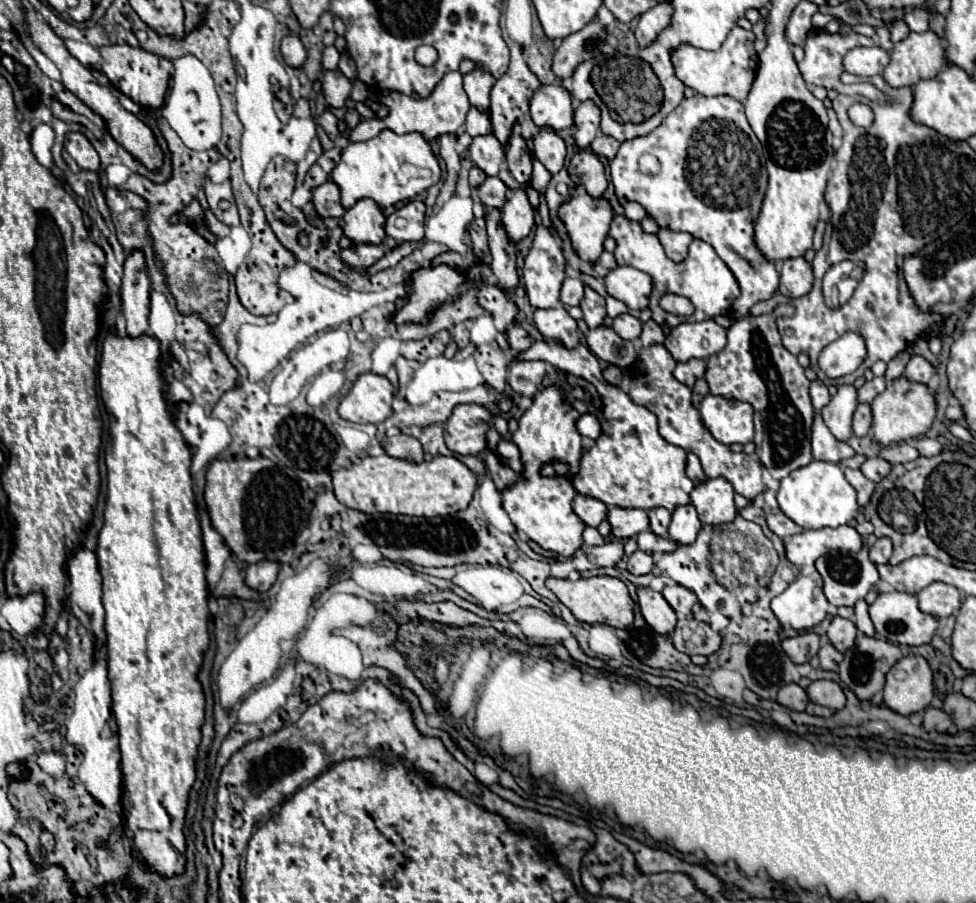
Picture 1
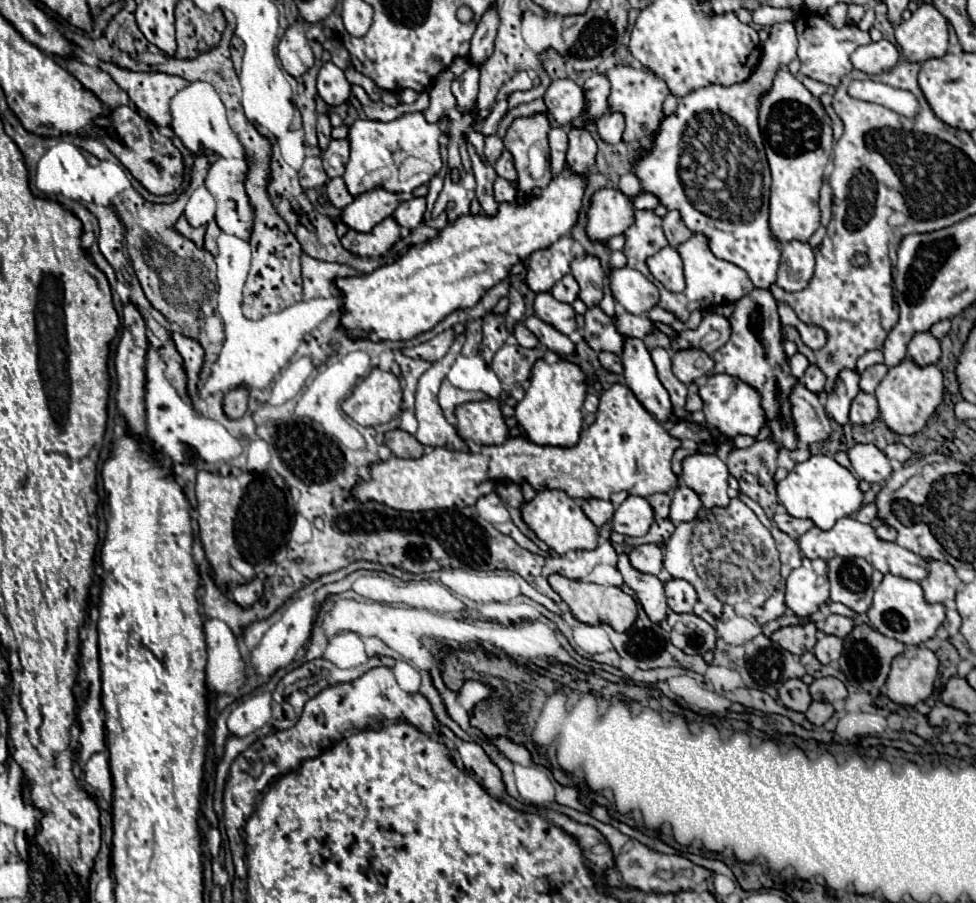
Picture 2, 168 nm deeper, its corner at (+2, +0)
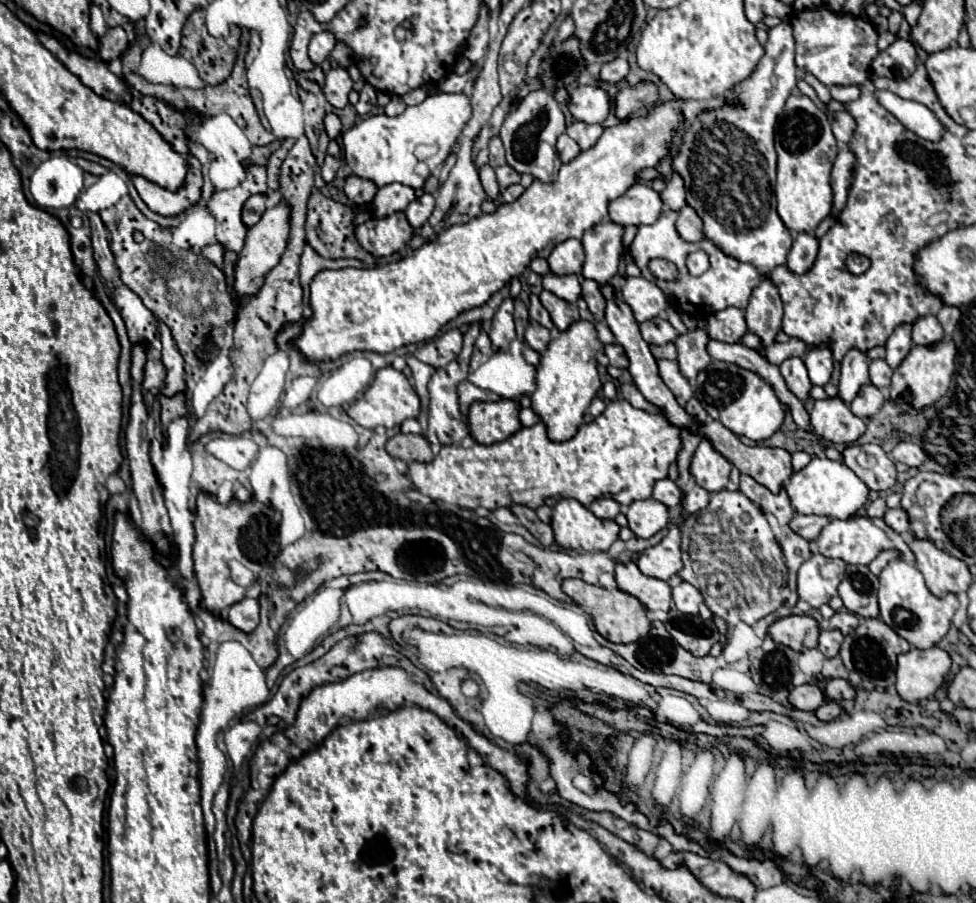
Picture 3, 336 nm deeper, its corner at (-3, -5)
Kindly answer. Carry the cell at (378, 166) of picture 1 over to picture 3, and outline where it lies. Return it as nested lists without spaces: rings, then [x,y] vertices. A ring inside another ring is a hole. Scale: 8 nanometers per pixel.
[[[464,91],[428,95],[420,105],[406,107],[404,113],[400,113],[398,117],[388,117],[384,113],[372,115],[366,121],[348,129],[342,135],[344,159],[354,175],[370,179],[378,187],[398,181],[412,189],[418,189],[424,185],[424,179],[426,180],[430,175],[426,165],[434,167],[434,171],[438,165],[442,165],[442,161],[450,155],[450,147],[456,143],[456,139],[462,133],[470,115],[472,115],[470,95]],[[418,145],[438,145],[440,149],[434,157],[426,159],[426,164],[419,162],[414,173],[414,165],[416,165],[414,149]]]

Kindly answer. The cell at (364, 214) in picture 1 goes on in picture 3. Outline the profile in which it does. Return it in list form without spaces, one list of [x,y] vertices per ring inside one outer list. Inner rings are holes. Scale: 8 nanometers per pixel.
[[[392,183],[392,185],[384,185],[378,189],[372,205],[374,205],[374,215],[376,217],[386,217],[392,215],[396,211],[404,211],[408,207],[408,203],[414,199],[414,189],[408,189],[406,185],[400,183]]]

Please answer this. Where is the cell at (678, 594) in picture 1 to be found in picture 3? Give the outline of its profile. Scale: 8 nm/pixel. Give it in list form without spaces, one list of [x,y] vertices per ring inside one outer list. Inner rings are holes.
[[[682,581],[680,585],[676,585],[672,589],[672,601],[674,601],[674,607],[686,615],[696,615],[698,613],[698,607],[702,605],[702,595],[698,593],[698,589],[694,589],[690,583]]]

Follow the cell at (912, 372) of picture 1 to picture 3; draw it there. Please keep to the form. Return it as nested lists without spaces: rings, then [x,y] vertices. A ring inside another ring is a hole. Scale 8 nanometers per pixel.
[[[934,315],[918,317],[912,323],[912,341],[916,345],[932,345],[932,343],[940,341],[942,337],[944,337],[942,325],[938,323],[938,319]]]

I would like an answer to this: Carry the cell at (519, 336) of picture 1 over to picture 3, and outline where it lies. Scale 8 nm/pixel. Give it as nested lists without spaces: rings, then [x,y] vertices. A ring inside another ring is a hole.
[[[530,321],[528,329],[526,329],[526,343],[528,343],[534,351],[544,353],[544,349],[546,349],[548,343],[550,343],[550,339],[552,339],[552,335],[550,335],[550,331],[548,331],[546,327],[536,325],[536,321]]]

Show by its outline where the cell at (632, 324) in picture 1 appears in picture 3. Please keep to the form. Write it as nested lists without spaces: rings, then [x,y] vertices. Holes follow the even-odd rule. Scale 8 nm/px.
[[[654,317],[650,321],[640,323],[640,331],[642,331],[644,341],[652,343],[652,345],[672,343],[676,339],[676,335],[678,335],[678,331],[664,317]]]

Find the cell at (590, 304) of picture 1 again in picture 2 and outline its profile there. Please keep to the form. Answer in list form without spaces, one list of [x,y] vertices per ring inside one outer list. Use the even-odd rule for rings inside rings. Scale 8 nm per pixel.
[[[593,256],[577,258],[571,262],[571,274],[575,276],[577,284],[581,286],[579,298],[587,304],[587,308],[599,306],[599,302],[603,298],[603,280],[605,280],[599,260]]]

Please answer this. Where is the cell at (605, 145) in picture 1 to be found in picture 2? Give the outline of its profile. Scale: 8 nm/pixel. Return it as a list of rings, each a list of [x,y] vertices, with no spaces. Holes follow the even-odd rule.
[[[605,114],[595,124],[597,124],[597,134],[603,142],[607,142],[607,144],[619,144],[621,142],[621,134],[625,128],[621,114]]]

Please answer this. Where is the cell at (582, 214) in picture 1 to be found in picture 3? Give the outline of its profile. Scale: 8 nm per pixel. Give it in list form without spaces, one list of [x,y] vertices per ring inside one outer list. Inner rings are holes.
[[[646,183],[632,185],[622,197],[614,199],[608,207],[610,219],[620,225],[648,225],[660,217],[664,201]]]

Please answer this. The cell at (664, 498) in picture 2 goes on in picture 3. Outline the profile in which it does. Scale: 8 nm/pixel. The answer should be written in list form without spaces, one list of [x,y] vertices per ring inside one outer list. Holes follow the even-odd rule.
[[[660,479],[656,485],[654,485],[654,493],[652,493],[654,499],[662,501],[668,509],[674,509],[680,505],[682,501],[682,491],[678,489],[678,485],[672,481],[672,479]]]

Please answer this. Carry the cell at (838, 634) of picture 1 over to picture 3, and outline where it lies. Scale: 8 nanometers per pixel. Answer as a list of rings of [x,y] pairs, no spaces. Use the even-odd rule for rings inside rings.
[[[836,611],[836,613],[830,617],[830,627],[832,627],[832,629],[840,629],[844,635],[852,633],[858,623],[860,623],[860,619],[858,619],[854,613],[846,613],[846,611]]]

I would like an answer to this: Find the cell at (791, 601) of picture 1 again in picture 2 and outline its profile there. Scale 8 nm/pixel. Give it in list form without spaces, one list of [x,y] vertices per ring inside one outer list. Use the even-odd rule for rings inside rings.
[[[805,560],[801,568],[793,570],[787,578],[787,590],[785,590],[785,606],[799,618],[807,618],[815,614],[821,604],[825,604],[829,598],[829,584],[821,580],[811,562]]]

